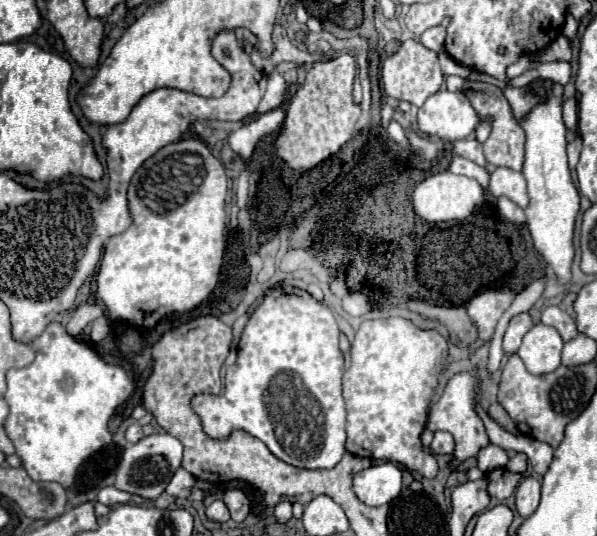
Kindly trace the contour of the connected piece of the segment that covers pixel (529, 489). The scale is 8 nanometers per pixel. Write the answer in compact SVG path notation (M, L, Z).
M522 478L516 488L516 510L520 516L528 518L540 504L540 482L536 478Z

